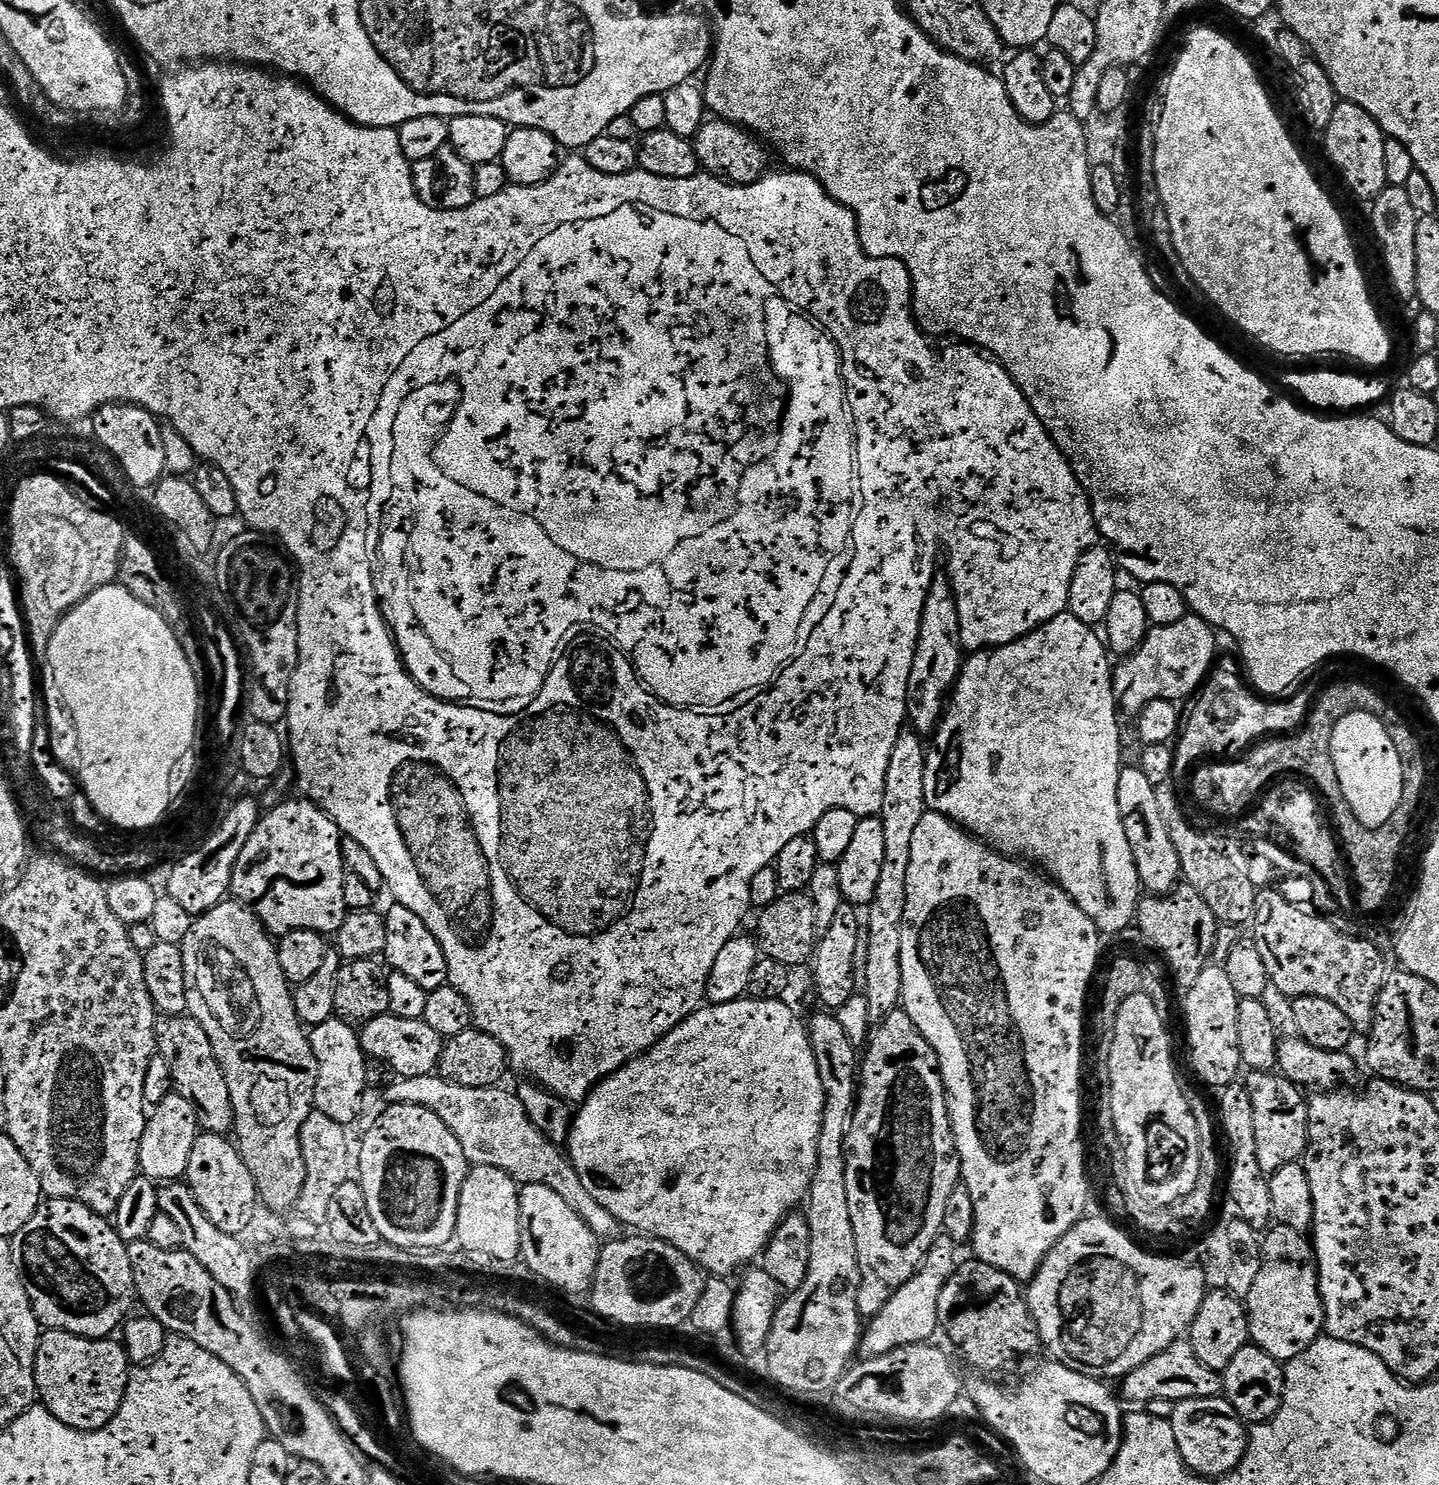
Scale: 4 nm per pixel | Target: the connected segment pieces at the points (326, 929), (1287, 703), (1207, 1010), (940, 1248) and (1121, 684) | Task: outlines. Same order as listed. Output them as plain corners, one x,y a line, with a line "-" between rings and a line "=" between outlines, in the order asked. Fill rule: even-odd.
288,798
275,806
269,807
261,815
254,834
250,834
250,842
246,842
246,846
242,846
242,854
238,854
238,862
234,862
231,895
239,900
240,903
245,904
246,907
251,908
252,913
263,922
269,933
276,938
290,934
294,930
306,929
314,929
315,932
321,932
325,936
333,935
341,928
342,922
345,921
348,913
348,909
345,906
345,898
343,897
346,869
344,866
344,855
341,854
341,842
344,839
341,830
323,810
317,807
315,801
307,798
299,799
289,800
=
1235,659
1223,660
1215,665
1210,679
1203,685
1198,696
1200,701
1193,706
1188,721
1186,719
1183,721
1182,731
1174,744
1176,749
1174,773
1176,774
1191,773
1197,765
1209,758
1224,758
1229,754
1243,753
1249,746
1273,734
1295,733
1307,721
1314,703
1311,695
1308,697
1306,693
1297,691
1292,694
1297,696
1265,698
1263,702
1256,702
1257,693
1250,687
1249,681
1241,675
1241,665
-
1248,695
1254,698
1254,702
1244,700
=
1209,966
1202,970
1198,982
1183,993
1184,996
1184,1028
1188,1031
1188,1052
1192,1055
1192,1068
1215,1090
1223,1090
1227,1084
1237,1083
1239,1072
1242,1072
1240,1051
1238,1050
1238,1006
1241,996
1234,990
1230,982
1230,974
1226,974
1223,966
=
937,1236
920,1271
914,1273
910,1282
903,1284
894,1294
894,1298
890,1298
890,1302
886,1302
886,1306
882,1306
882,1310
878,1310
878,1314
867,1321
858,1349
861,1357
881,1356
895,1348
923,1344
933,1339
932,1335
940,1328
938,1298
942,1298
942,1286
950,1282
950,1274
954,1274
958,1263
956,1248
958,1241
952,1236
=
1190,614
1182,622
1173,622
1170,626
1149,627
1148,636
1131,656
1125,656
1115,665
1112,674
1112,689
1116,691
1116,702
1133,714
1139,714
1143,708
1155,699
1168,699
1182,702
1188,695
1199,693
1202,685
1209,679
1216,656
1217,629
1197,616

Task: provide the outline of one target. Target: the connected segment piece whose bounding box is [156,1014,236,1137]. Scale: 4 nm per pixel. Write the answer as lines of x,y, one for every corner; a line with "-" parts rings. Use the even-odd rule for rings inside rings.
161,1015
156,1022
156,1047
159,1055
166,1058
172,1071
175,1091
189,1100
191,1107
200,1113
200,1126
205,1133
227,1137
236,1127
234,1102
230,1100
230,1086
226,1086
226,1074
216,1057
214,1046
210,1046
210,1038
200,1023
190,1015
166,1016

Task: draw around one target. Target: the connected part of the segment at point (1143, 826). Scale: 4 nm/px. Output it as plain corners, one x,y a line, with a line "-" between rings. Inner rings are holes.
1139,766
1121,767
1118,774
1118,814
1122,814
1122,830
1126,830
1130,854
1134,854
1138,878
1145,893
1162,896
1181,883
1182,873
1178,850
1174,850
1170,830
1166,830
1166,818
1162,818
1162,806
1158,806
1156,786
1146,774
1142,774

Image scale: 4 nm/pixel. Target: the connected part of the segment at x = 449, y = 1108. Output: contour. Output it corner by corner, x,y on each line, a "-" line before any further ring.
439,1074
419,1076
418,1078
401,1076
393,1079
393,1081
393,1084
384,1092
385,1101
388,1104
422,1106
426,1110
438,1114
438,1118
442,1118
442,1122
446,1122
446,1126
450,1126
454,1138
458,1138
469,1165
495,1168
497,1172
505,1172
507,1176
511,1176
513,1180
521,1185
542,1184
550,1186
550,1190
554,1190
559,1194
562,1202
566,1202
566,1206
570,1206
570,1210
574,1210
574,1214
578,1214
578,1218
582,1218
582,1222
586,1222
586,1226
590,1226
590,1230
594,1230
594,1234
599,1236
601,1241
614,1240
621,1235
622,1225
620,1220
614,1218
614,1214
610,1214
610,1210
606,1210
606,1206
602,1206
602,1202
598,1202
598,1198
594,1198
594,1194
590,1194
590,1190
586,1190
586,1186
582,1186
582,1178
578,1178
578,1170
574,1170
571,1160
557,1145
551,1144
541,1134
538,1126
534,1126
534,1122
526,1114
526,1110
517,1098
515,1091
503,1092
503,1087
500,1086
495,1088
458,1086
454,1082
445,1080

